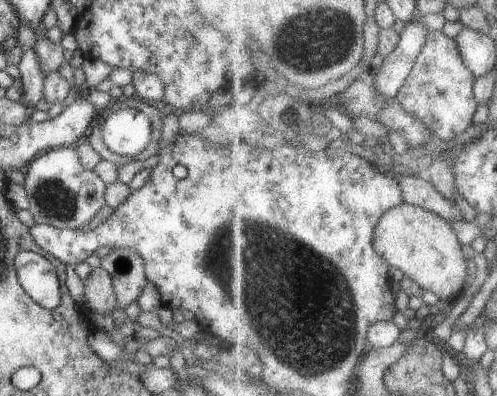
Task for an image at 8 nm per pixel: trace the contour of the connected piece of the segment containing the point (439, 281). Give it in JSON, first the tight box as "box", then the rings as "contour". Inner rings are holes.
{"box":[374,202,470,303],"contour":[[[404,202],[389,210],[378,224],[374,242],[378,252],[392,266],[415,280],[425,291],[435,292],[444,303],[453,300],[467,287],[470,266],[464,245],[450,221],[423,206]]]}

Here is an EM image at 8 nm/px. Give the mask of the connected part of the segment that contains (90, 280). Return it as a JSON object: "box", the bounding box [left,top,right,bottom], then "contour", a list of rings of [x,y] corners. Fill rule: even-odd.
{"box":[83,268,117,314],"contour":[[[92,268],[91,273],[83,280],[84,303],[91,312],[114,314],[117,309],[116,292],[112,286],[111,276],[102,268]]]}

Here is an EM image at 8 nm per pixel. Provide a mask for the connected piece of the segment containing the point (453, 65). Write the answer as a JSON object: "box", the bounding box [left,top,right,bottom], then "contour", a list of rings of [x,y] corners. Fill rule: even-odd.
{"box":[397,31,480,140],"contour":[[[442,31],[430,32],[426,48],[420,55],[416,68],[406,80],[397,98],[418,116],[439,138],[456,140],[475,124],[480,102],[475,91],[477,74],[466,64],[458,41]]]}

